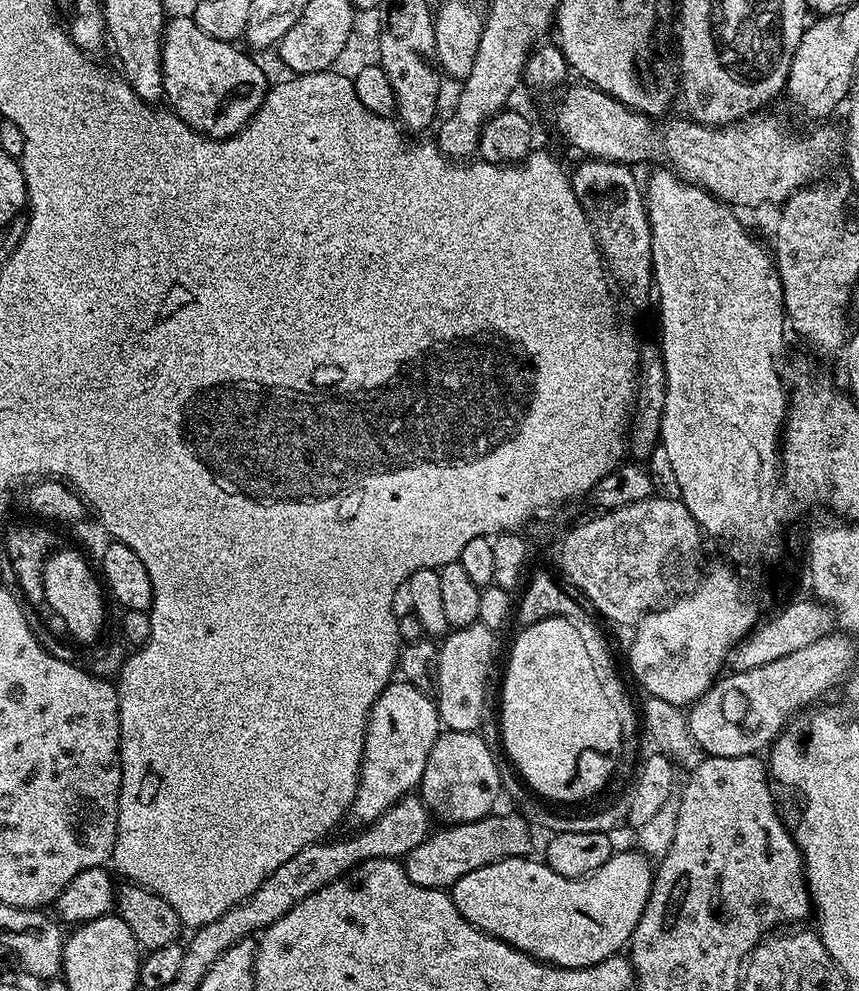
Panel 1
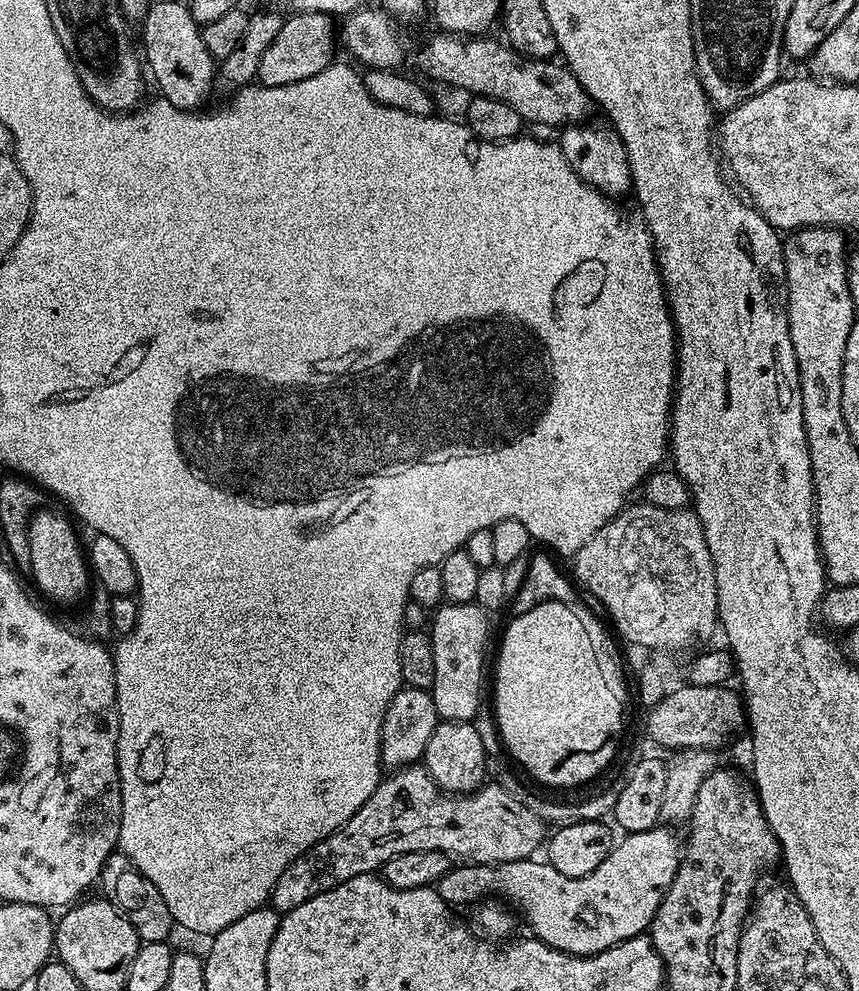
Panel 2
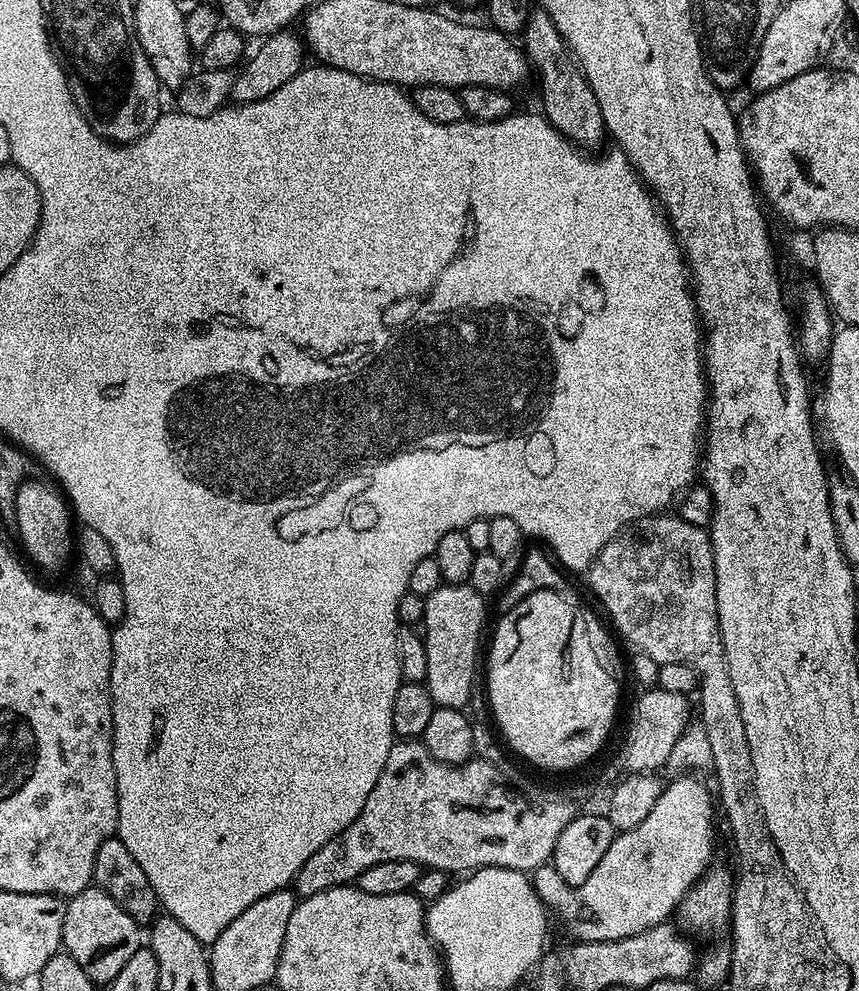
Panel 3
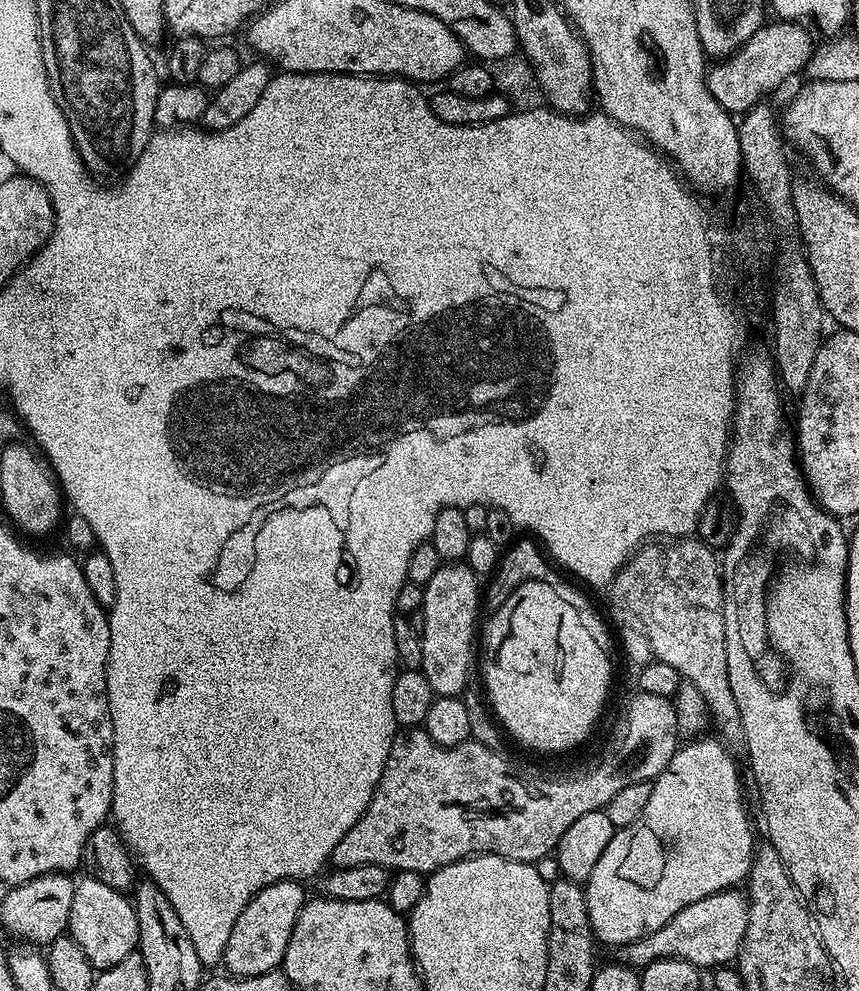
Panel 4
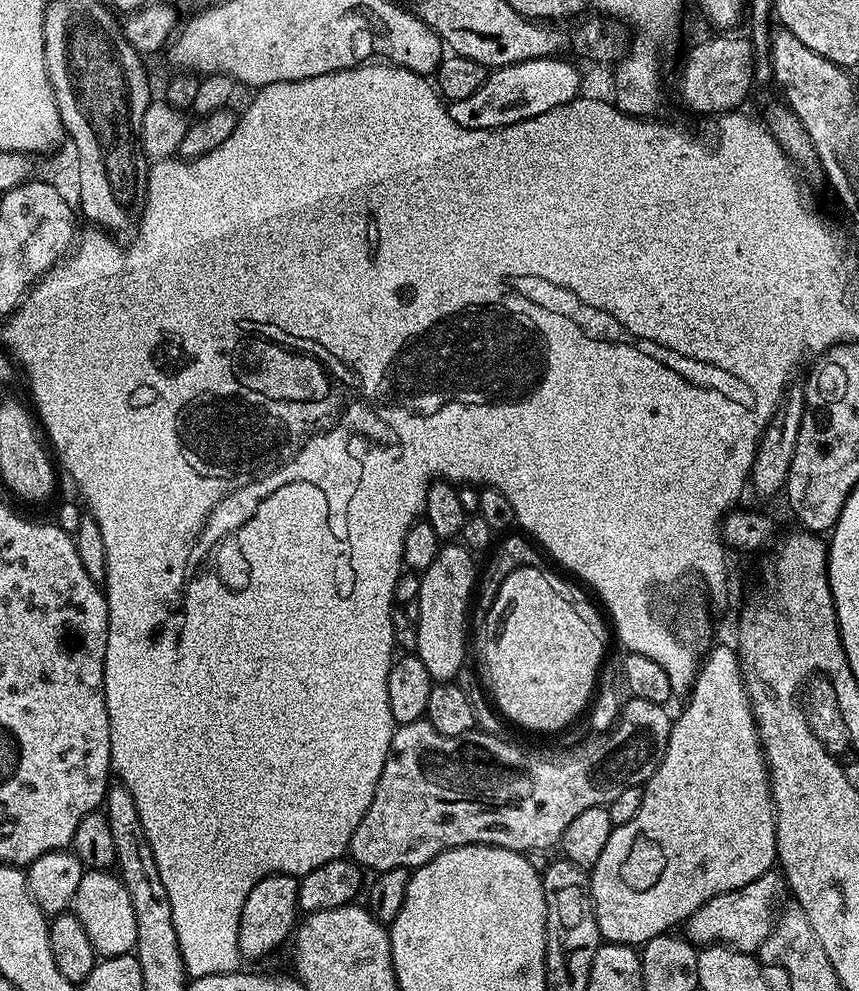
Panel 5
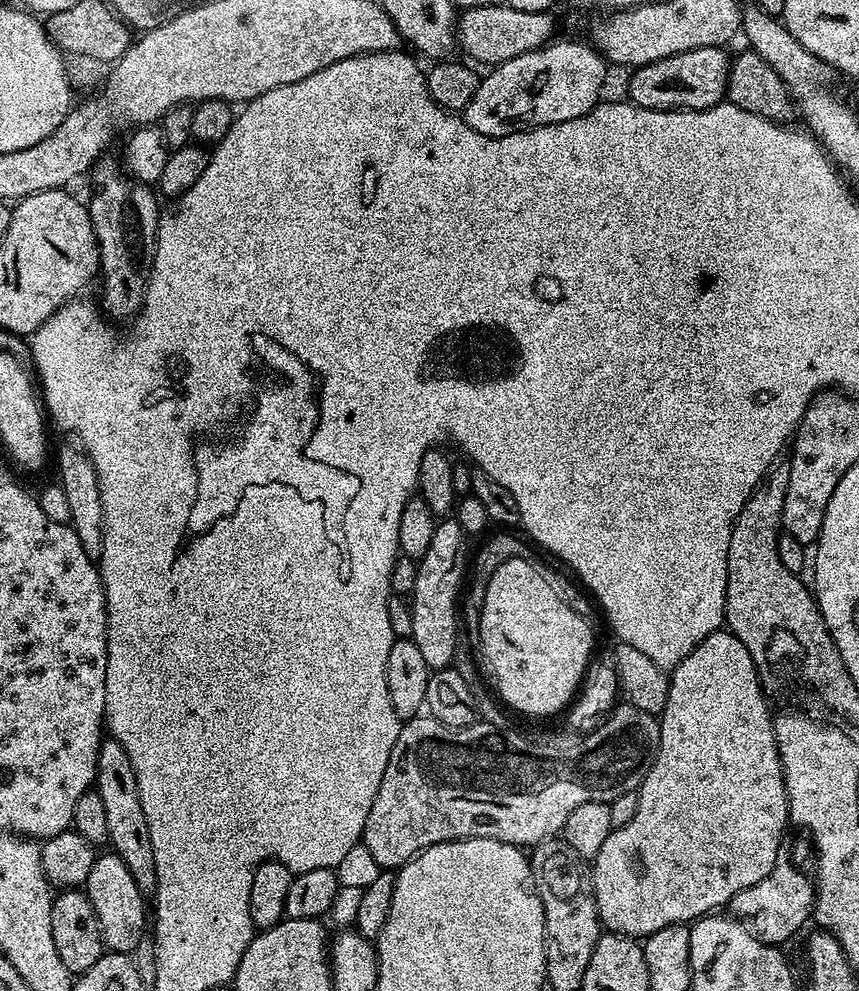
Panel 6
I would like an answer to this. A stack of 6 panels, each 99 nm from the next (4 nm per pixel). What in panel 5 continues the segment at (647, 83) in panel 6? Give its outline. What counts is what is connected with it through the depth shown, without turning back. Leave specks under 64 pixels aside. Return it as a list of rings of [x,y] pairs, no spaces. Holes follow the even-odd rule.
[[[716,34],[713,40],[704,40],[696,44],[688,52],[684,65],[680,68],[680,77],[676,80],[676,92],[680,100],[692,112],[716,112],[715,114],[727,114],[737,111],[740,103],[748,96],[748,91],[753,91],[752,80],[753,52],[752,45],[747,39],[732,36],[736,34]]]

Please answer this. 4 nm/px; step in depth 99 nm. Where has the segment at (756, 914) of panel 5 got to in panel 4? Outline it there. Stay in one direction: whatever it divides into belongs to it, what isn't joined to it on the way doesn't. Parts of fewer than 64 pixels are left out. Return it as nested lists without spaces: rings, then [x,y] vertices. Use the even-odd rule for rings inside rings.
[[[740,890],[715,892],[698,902],[690,902],[690,906],[678,910],[678,914],[674,914],[666,926],[654,930],[654,934],[646,934],[623,945],[619,949],[619,959],[637,970],[643,970],[650,962],[662,958],[682,958],[701,970],[731,965],[740,952],[742,938],[746,934],[748,902],[747,895]]]

